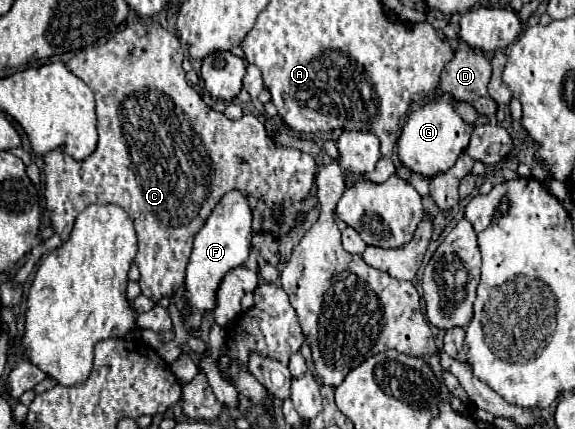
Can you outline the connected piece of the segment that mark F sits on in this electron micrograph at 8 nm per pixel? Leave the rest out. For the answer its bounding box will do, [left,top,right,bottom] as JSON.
[183,191,251,329]

